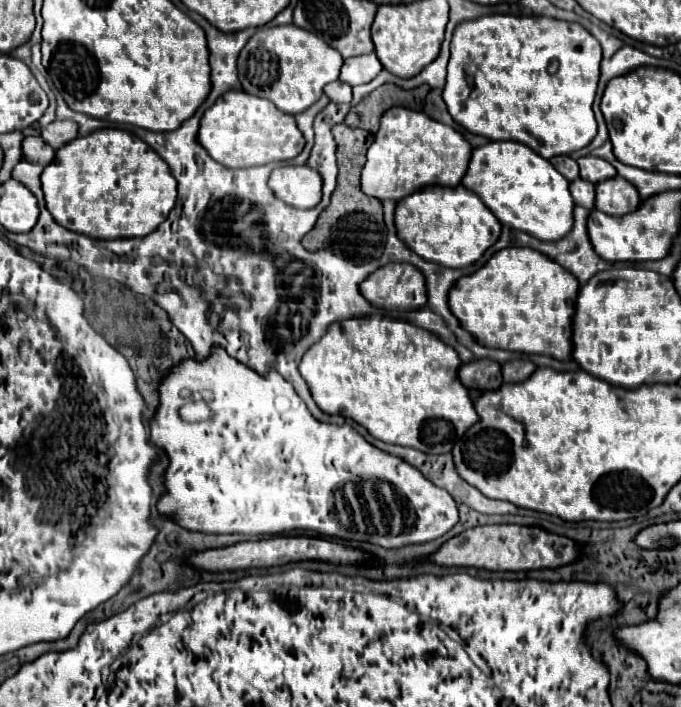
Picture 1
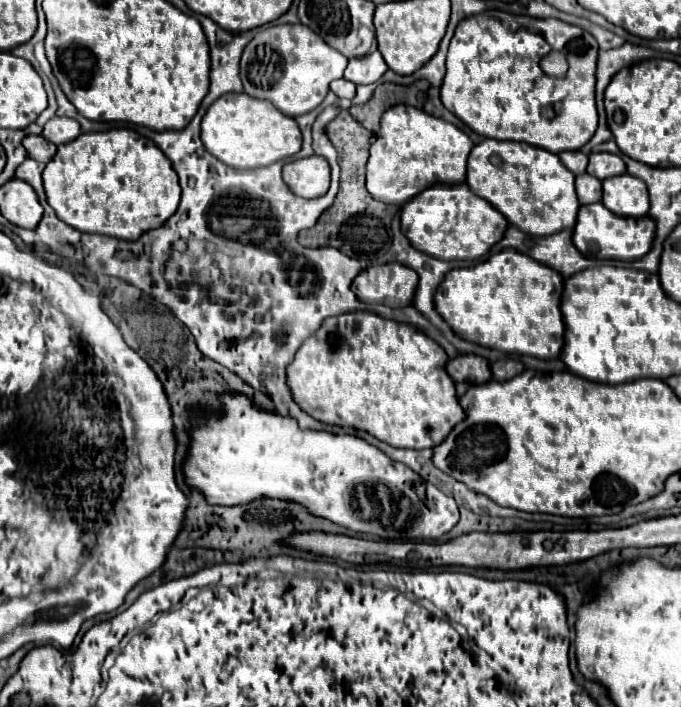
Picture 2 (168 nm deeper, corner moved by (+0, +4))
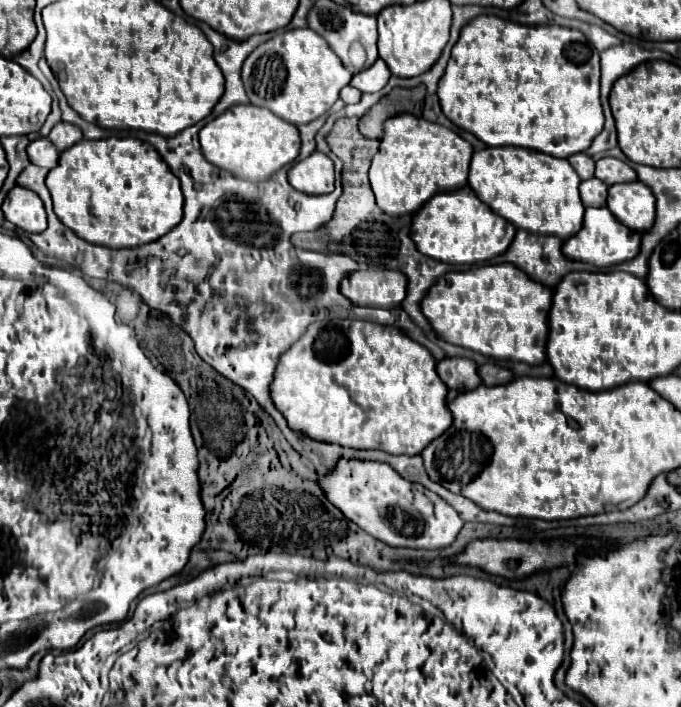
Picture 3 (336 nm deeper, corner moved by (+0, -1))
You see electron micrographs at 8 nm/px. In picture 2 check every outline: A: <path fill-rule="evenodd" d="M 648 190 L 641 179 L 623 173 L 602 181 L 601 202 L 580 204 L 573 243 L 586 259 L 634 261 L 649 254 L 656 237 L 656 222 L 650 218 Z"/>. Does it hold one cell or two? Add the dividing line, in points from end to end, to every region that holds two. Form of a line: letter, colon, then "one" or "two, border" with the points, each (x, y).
A: two, border (599, 202), (619, 215), (641, 216), (645, 213), (647, 214)

